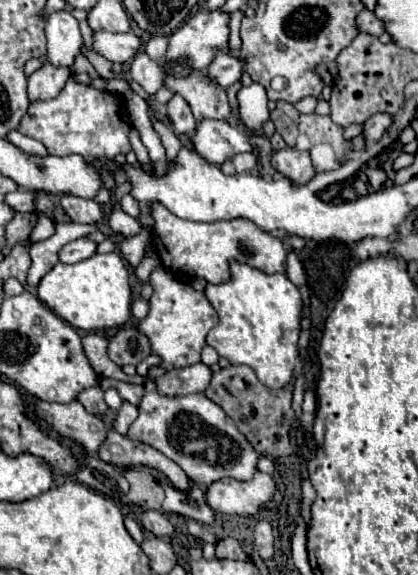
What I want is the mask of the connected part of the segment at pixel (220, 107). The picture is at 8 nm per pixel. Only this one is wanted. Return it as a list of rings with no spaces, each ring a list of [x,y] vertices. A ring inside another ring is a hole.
[[[193,72],[187,78],[167,78],[167,86],[189,102],[197,122],[205,118],[225,120],[231,114],[225,90],[213,84],[205,72]]]

